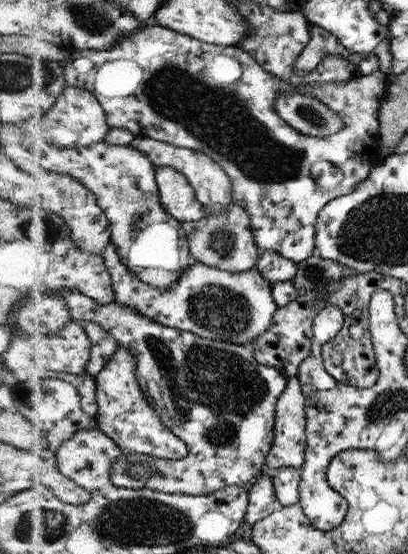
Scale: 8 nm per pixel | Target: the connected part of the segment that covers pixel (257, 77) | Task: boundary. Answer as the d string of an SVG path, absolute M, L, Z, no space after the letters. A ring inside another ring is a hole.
M159 24L150 25L150 27L144 27L140 29L138 33L130 35L130 37L124 37L114 49L110 51L102 50L76 50L72 52L70 58L66 59L66 76L68 76L68 87L86 88L94 95L98 97L100 102L103 103L106 112L108 112L108 122L112 127L122 127L130 129L136 136L150 136L153 139L174 144L177 147L186 147L187 149L194 149L202 153L211 155L213 159L219 161L227 173L231 177L231 181L235 185L235 199L234 203L244 207L248 214L252 217L252 227L255 228L256 241L262 251L276 250L280 252L281 256L297 262L303 262L305 259L310 258L316 252L316 221L320 216L320 211L332 203L336 198L342 198L344 195L352 194L355 190L356 183L365 181L370 175L373 169L377 166L377 162L381 159L381 129L380 129L380 100L378 97L384 96L384 81L386 74L381 73L380 70L374 71L374 73L366 76L354 76L350 80L344 82L324 82L312 84L312 86L292 86L290 82L284 82L282 78L268 72L252 52L244 50L240 46L221 46L218 44L211 44L201 39L196 39L191 35L184 34L174 30L174 28L160 26ZM280 93L282 95L294 95L294 93L302 93L302 95L312 95L314 99L320 99L322 103L325 103L336 112L336 115L340 115L340 119L344 121L344 128L339 133L330 135L328 137L312 137L308 135L301 135L295 127L287 122L284 118L280 118L280 112L276 110L276 101L280 99Z

